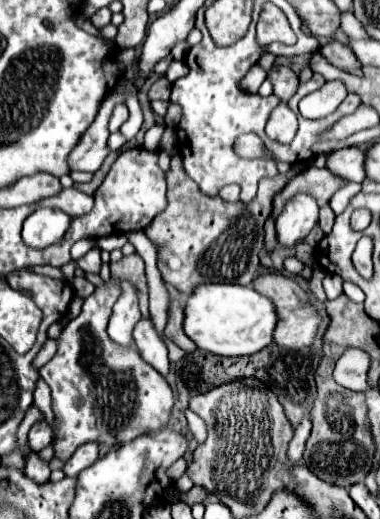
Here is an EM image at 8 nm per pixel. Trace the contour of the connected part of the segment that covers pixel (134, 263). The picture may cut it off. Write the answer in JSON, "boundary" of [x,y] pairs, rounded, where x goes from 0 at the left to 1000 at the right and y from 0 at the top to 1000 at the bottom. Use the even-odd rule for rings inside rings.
{"boundary":[[[355,486],[345,493],[324,493],[313,505],[292,505],[287,516],[292,516],[292,532],[303,539],[334,539],[355,551],[374,611],[392,611],[392,555],[376,497]]]}

